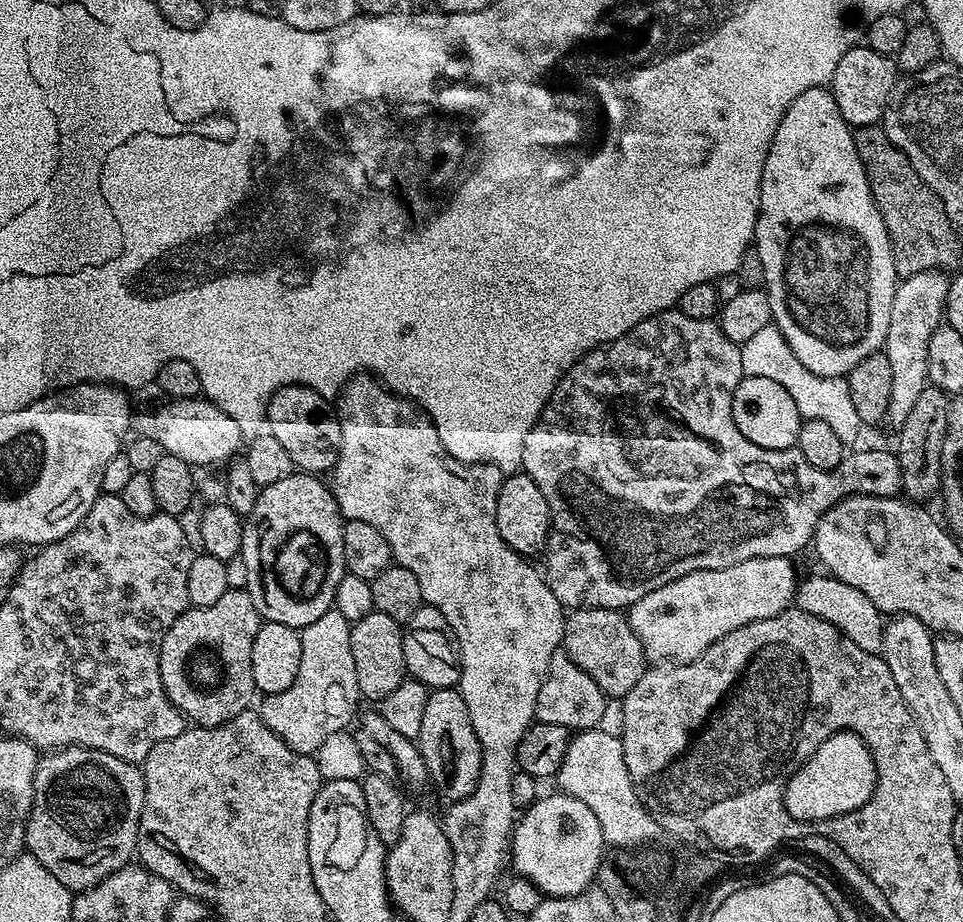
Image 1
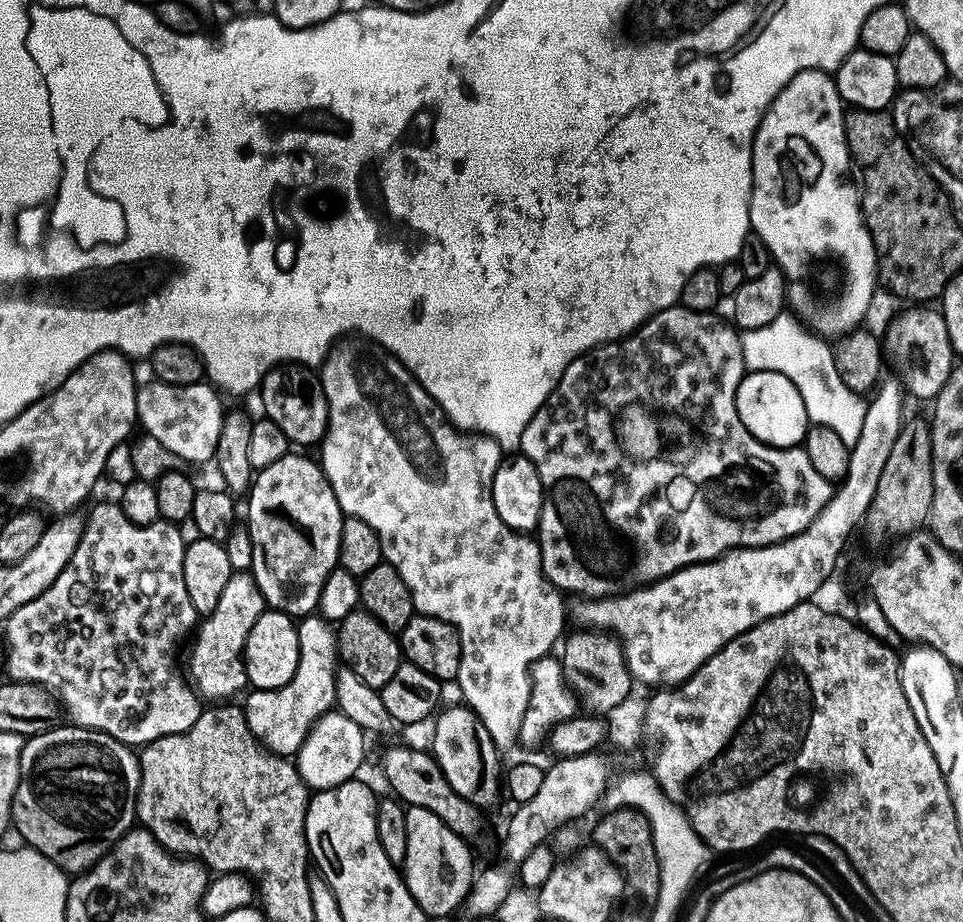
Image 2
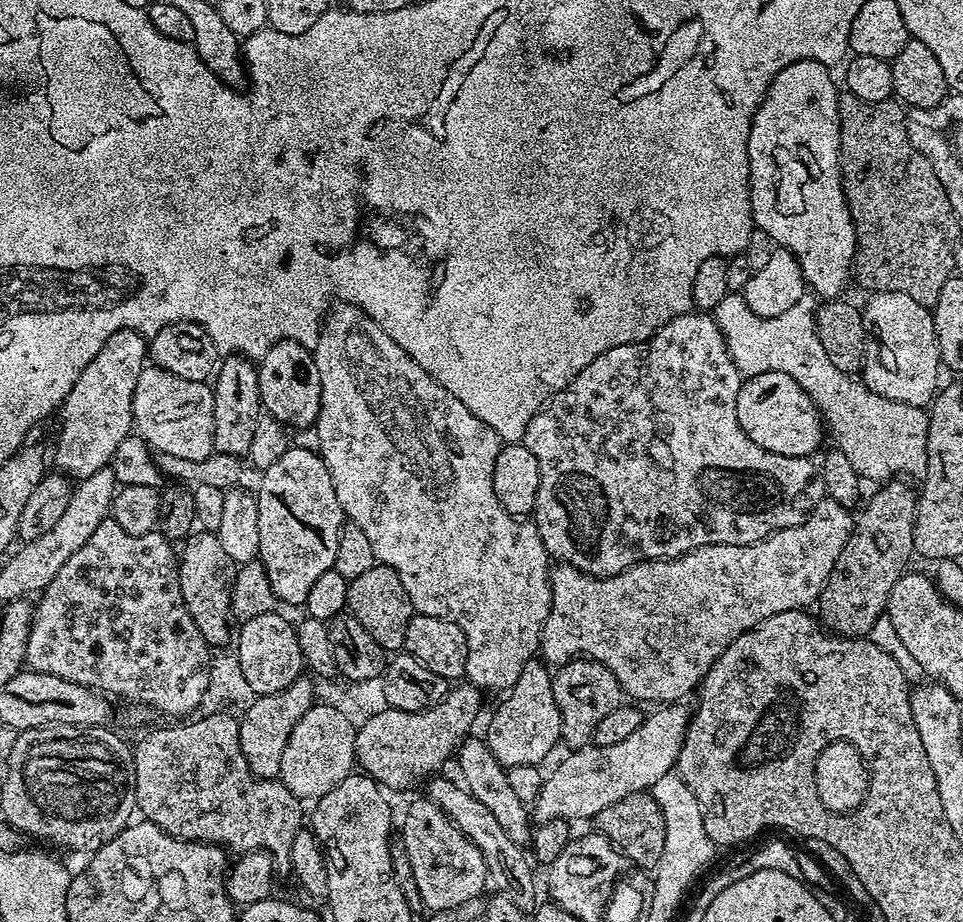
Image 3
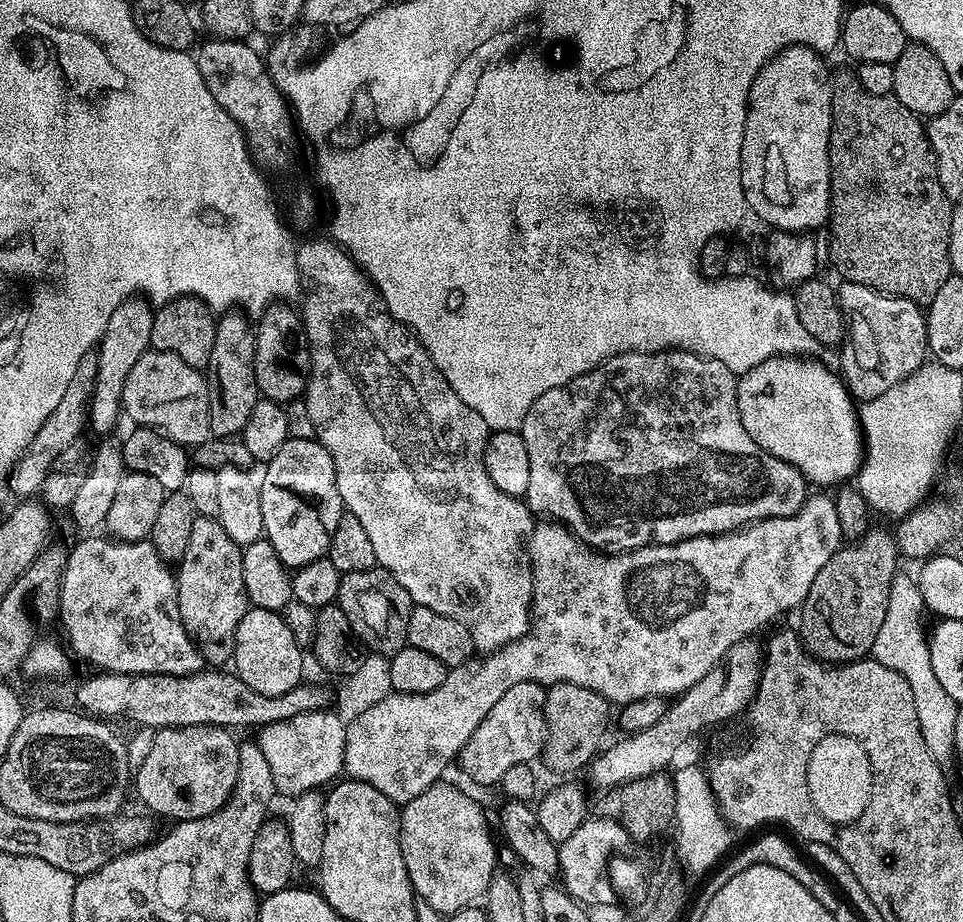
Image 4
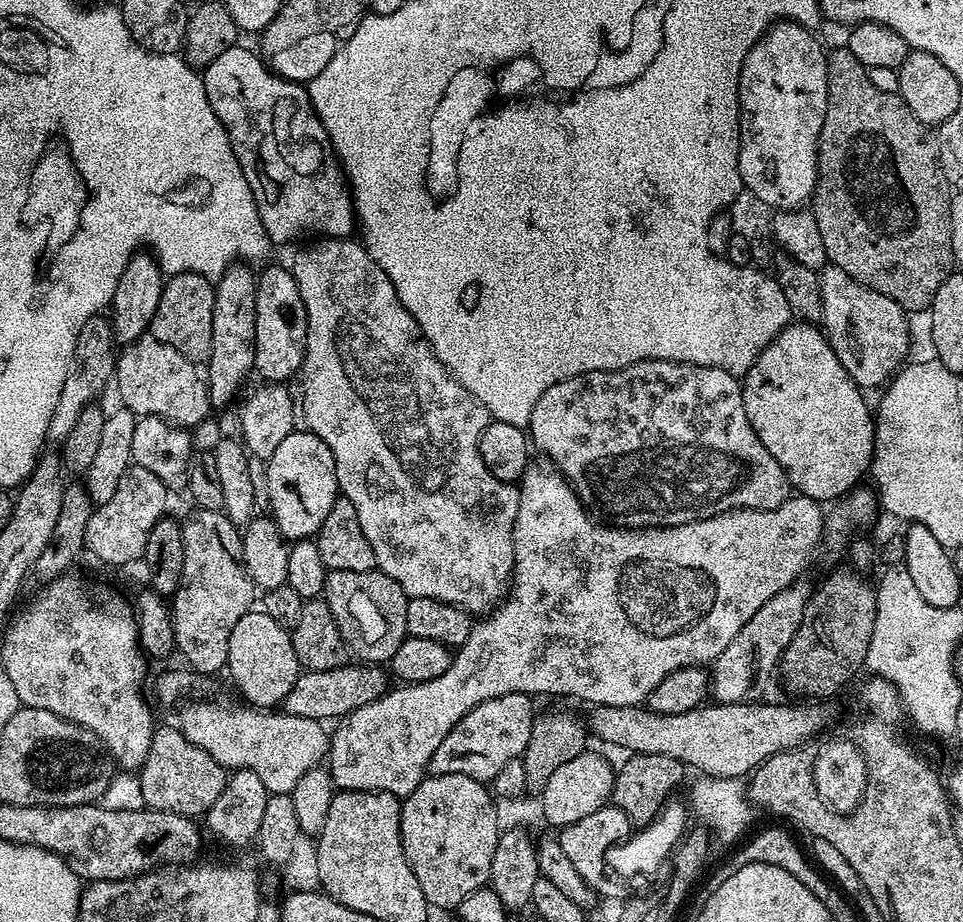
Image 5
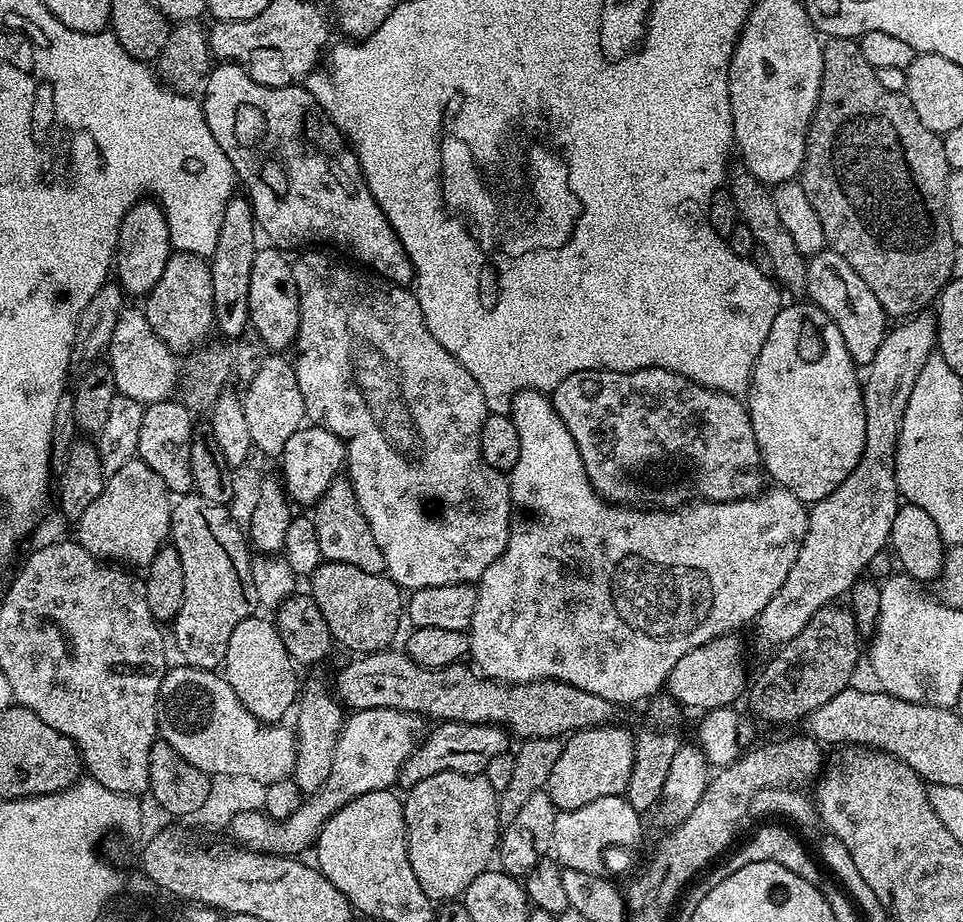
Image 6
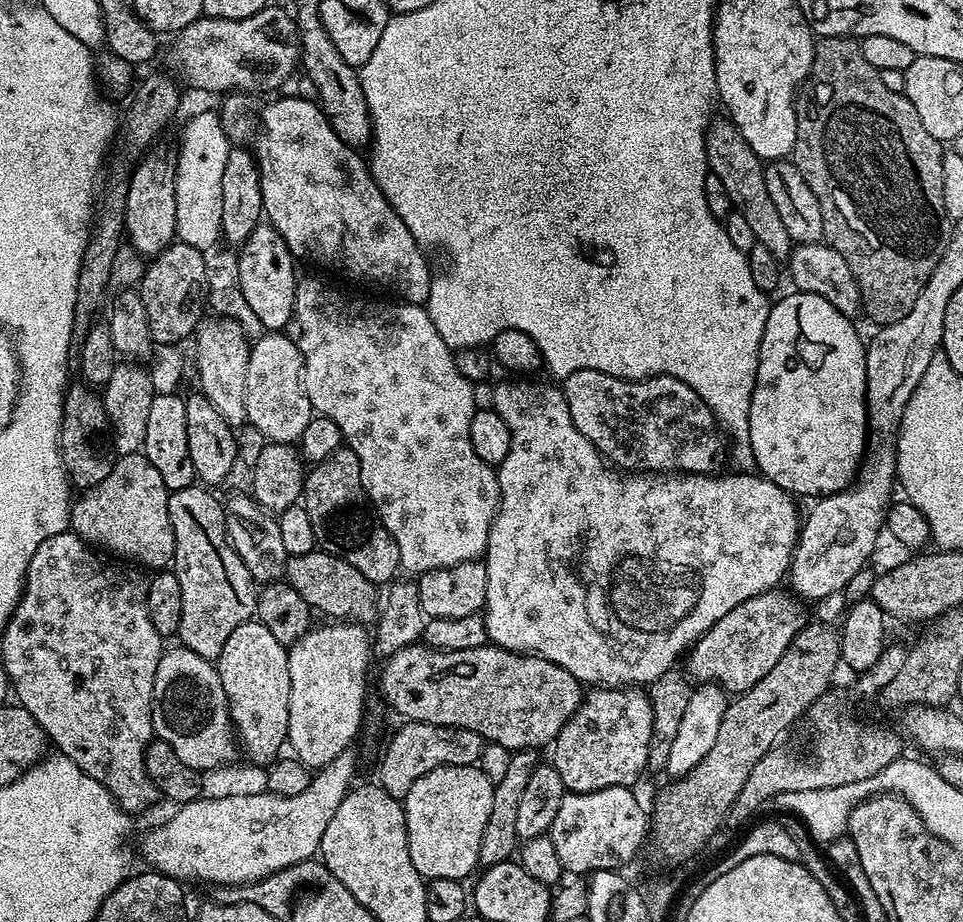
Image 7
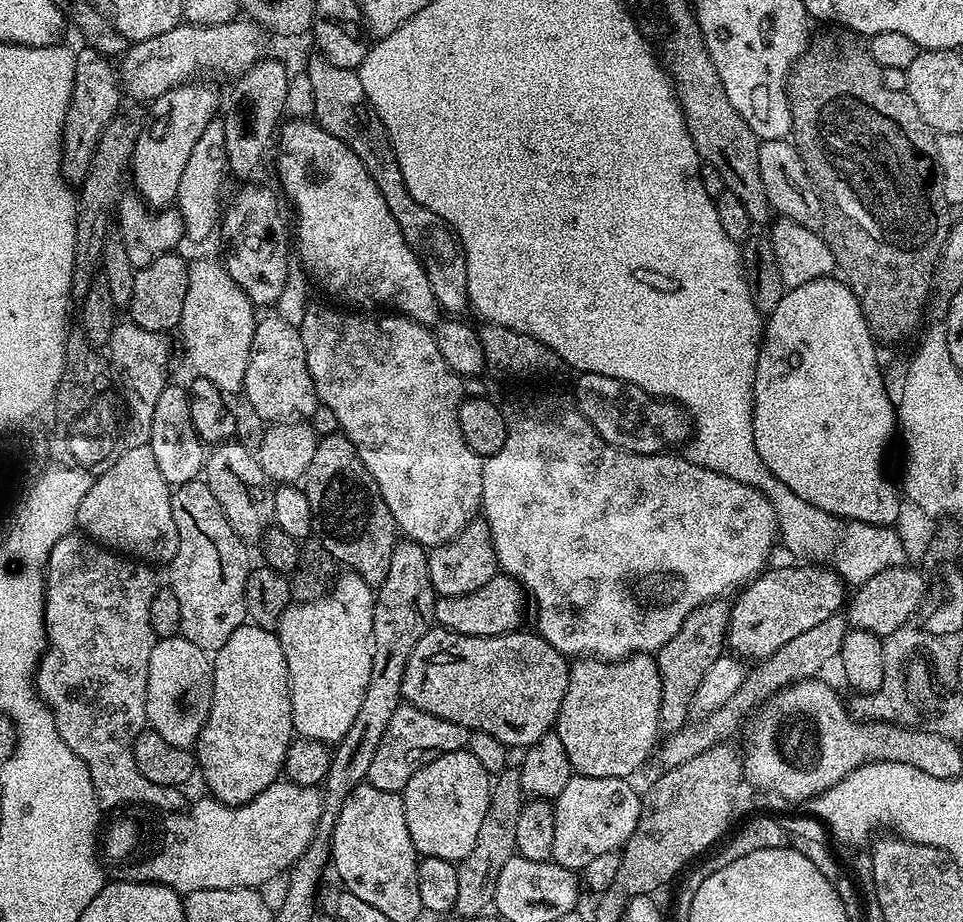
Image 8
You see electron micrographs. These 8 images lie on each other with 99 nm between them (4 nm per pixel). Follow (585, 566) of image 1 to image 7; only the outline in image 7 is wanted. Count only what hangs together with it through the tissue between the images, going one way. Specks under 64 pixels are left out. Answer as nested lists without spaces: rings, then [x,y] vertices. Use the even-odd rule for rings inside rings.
[[[574,370],[574,374],[563,377],[562,387],[574,426],[617,469],[657,474],[719,469],[720,455],[726,452],[722,429],[686,382],[673,376],[623,380],[602,374],[602,370]]]

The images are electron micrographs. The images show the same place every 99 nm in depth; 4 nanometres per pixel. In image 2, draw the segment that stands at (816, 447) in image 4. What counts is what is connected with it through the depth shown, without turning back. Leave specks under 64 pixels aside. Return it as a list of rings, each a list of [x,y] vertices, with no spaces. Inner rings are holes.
[[[774,370],[761,372],[745,371],[736,391],[736,409],[742,426],[758,438],[758,442],[769,444],[771,448],[794,448],[804,443],[804,436],[810,427],[806,406],[798,386],[794,386],[791,376],[778,374]]]

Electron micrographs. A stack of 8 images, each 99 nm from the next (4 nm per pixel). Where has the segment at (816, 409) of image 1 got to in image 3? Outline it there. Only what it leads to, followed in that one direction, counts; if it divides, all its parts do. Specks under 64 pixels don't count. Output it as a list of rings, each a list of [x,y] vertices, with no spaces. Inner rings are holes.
[[[730,294],[722,298],[722,302],[714,309],[716,325],[724,331],[724,338],[728,341],[728,352],[732,355],[734,366],[740,371],[741,377],[747,378],[766,374],[767,372],[781,372],[790,374],[812,395],[816,403],[823,423],[827,431],[836,435],[835,447],[850,458],[854,470],[865,481],[887,482],[893,478],[912,478],[908,476],[923,477],[926,470],[926,446],[928,415],[923,407],[915,408],[909,404],[903,404],[897,400],[887,400],[878,394],[874,394],[859,379],[853,378],[849,373],[838,370],[830,358],[826,358],[826,350],[822,350],[822,342],[818,342],[816,333],[816,317],[813,305],[808,302],[795,304],[786,314],[778,314],[774,317],[759,316],[746,306],[743,295]]]

